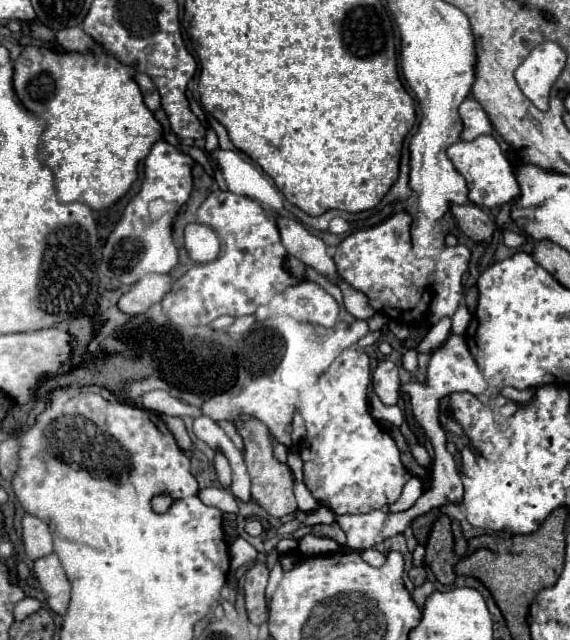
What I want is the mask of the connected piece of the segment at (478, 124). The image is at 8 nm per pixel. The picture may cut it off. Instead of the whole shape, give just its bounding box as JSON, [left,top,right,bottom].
[459,98,491,140]

